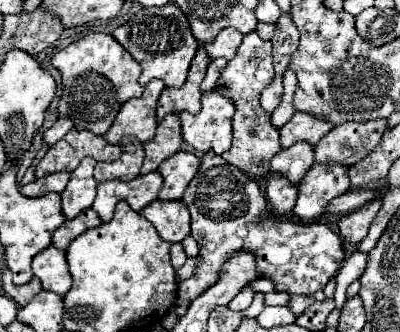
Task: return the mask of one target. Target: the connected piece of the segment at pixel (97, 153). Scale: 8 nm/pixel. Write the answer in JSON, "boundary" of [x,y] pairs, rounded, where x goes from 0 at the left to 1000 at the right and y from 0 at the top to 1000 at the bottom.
{"boundary":[[[175,392],[150,428],[125,440],[115,470],[90,500],[90,536],[165,512],[180,518],[205,476],[230,470],[235,482],[290,482],[300,470],[295,434],[270,434],[260,410],[220,392]]]}

